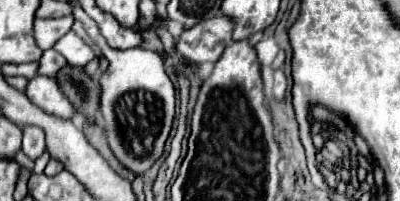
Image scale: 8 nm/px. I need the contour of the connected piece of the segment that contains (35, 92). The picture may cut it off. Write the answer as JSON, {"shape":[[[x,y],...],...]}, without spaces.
{"shape":[[[47,76],[31,78],[29,84],[27,84],[25,94],[35,106],[39,106],[47,114],[63,116],[63,118],[73,116],[73,106],[63,96],[63,92],[61,92],[59,84],[55,82],[55,78],[47,78]]]}

